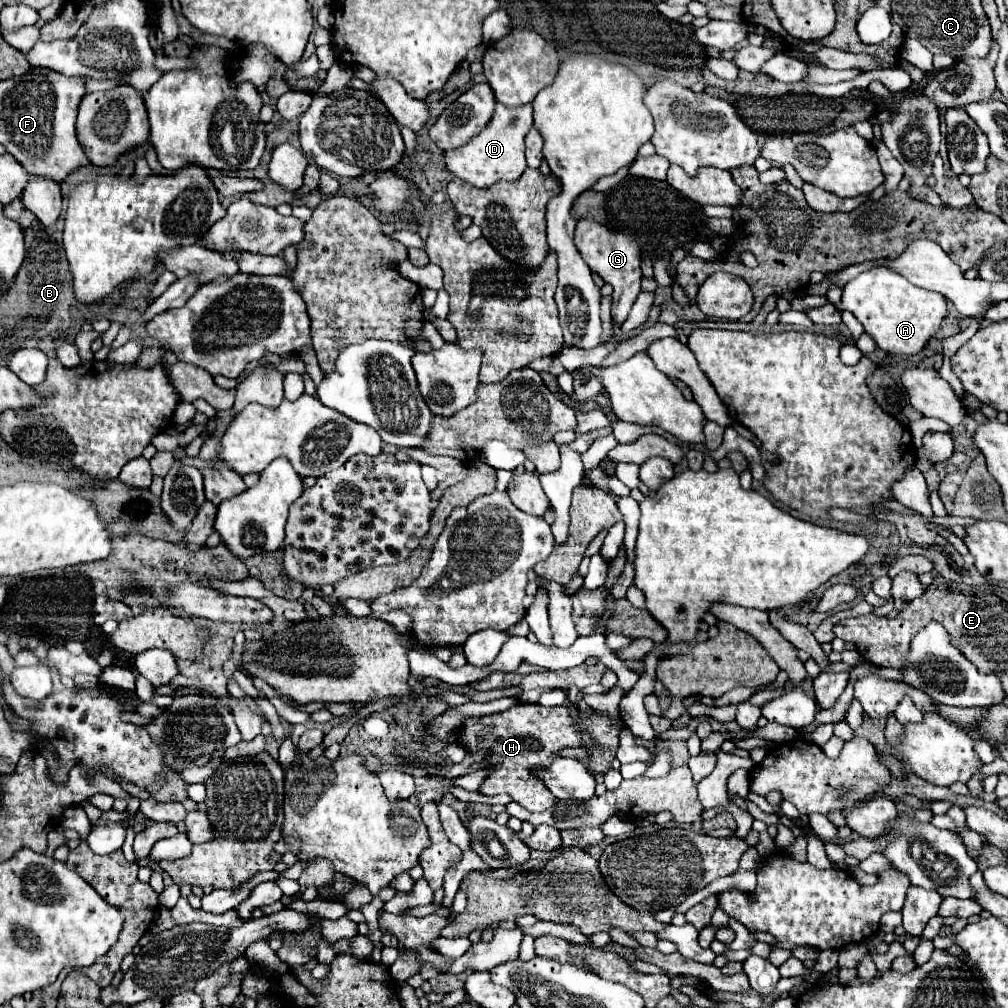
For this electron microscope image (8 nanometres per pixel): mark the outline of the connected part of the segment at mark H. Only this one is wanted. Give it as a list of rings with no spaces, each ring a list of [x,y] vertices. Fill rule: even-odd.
[[[517,704],[499,714],[469,718],[461,728],[465,728],[459,730],[461,744],[477,760],[487,760],[487,764],[491,766],[491,774],[481,784],[479,792],[485,796],[507,792],[515,802],[523,804],[531,812],[547,810],[557,802],[555,796],[549,794],[545,784],[541,784],[531,774],[531,768],[549,766],[557,758],[557,752],[563,748],[583,746],[577,736],[577,726],[571,722],[571,712],[565,706],[545,708],[541,704]]]

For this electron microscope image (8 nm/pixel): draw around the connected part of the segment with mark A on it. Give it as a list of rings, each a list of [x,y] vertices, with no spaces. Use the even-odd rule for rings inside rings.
[[[873,266],[845,284],[837,308],[849,310],[881,350],[897,356],[913,356],[921,352],[939,330],[947,312],[947,300],[937,292],[911,284],[905,276],[891,268]]]

